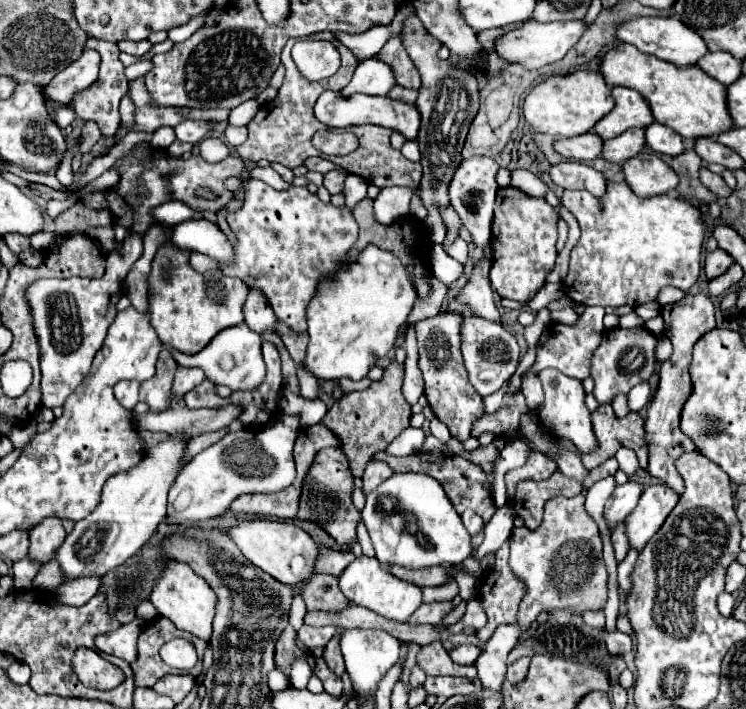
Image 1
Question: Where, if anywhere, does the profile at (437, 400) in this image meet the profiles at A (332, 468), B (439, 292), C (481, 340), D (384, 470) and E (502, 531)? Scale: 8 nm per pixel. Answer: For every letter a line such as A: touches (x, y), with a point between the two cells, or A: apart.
A: apart
B: touches (427, 317)
C: touches (464, 363)
D: apart
E: apart

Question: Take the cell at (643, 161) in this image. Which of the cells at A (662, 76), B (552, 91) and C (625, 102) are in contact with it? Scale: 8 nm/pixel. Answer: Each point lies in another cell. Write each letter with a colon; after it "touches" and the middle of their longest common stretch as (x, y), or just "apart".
A: apart
B: apart
C: apart

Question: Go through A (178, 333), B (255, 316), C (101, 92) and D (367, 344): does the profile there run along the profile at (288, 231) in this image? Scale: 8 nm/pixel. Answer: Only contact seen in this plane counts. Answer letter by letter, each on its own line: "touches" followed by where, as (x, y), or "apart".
A: touches (234, 277)
B: touches (267, 302)
C: apart
D: touches (314, 291)

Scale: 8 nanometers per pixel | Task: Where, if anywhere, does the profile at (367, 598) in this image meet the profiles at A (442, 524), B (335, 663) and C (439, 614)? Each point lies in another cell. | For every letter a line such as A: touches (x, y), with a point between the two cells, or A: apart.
A: touches (380, 563)
B: apart
C: touches (413, 612)

